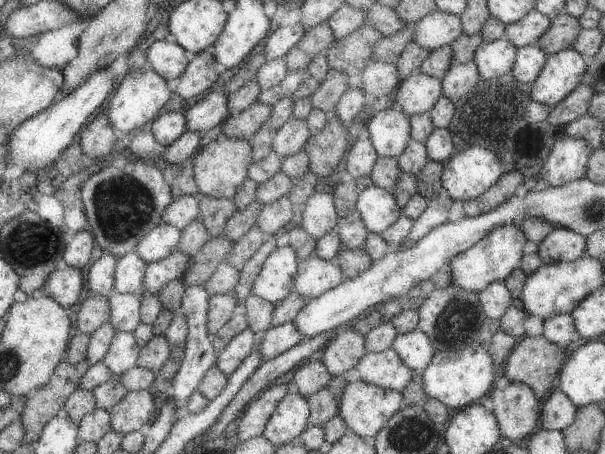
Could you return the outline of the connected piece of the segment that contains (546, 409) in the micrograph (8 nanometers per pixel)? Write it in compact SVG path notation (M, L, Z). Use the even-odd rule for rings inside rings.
M556 389L541 404L537 426L545 430L561 431L573 422L575 412L576 408L567 399L567 396L564 396Z

